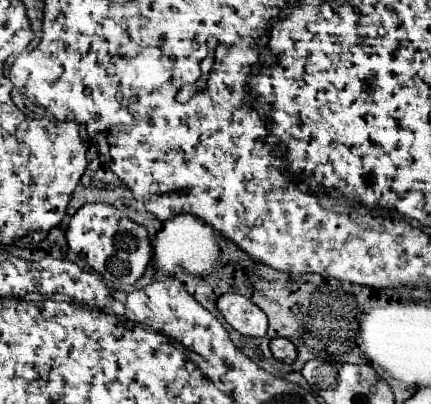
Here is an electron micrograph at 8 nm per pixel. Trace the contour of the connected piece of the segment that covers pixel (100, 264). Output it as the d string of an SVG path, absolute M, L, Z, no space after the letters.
M105 203L83 205L71 217L65 237L73 253L83 257L105 281L115 285L133 285L145 273L145 267L153 255L147 229L133 223L123 211Z

